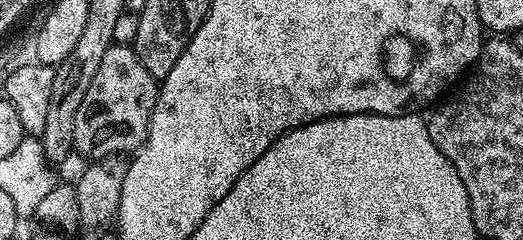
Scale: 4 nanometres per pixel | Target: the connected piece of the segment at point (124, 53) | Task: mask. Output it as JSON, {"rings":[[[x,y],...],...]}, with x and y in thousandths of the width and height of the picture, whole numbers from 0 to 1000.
{"rings":[[[252,188],[208,192],[197,217],[197,250],[189,250],[189,300],[182,300],[159,433],[151,433],[151,467],[143,467],[141,629],[163,667],[239,650],[260,629],[285,546],[285,488],[300,429],[302,371],[302,329],[273,283]]]}

